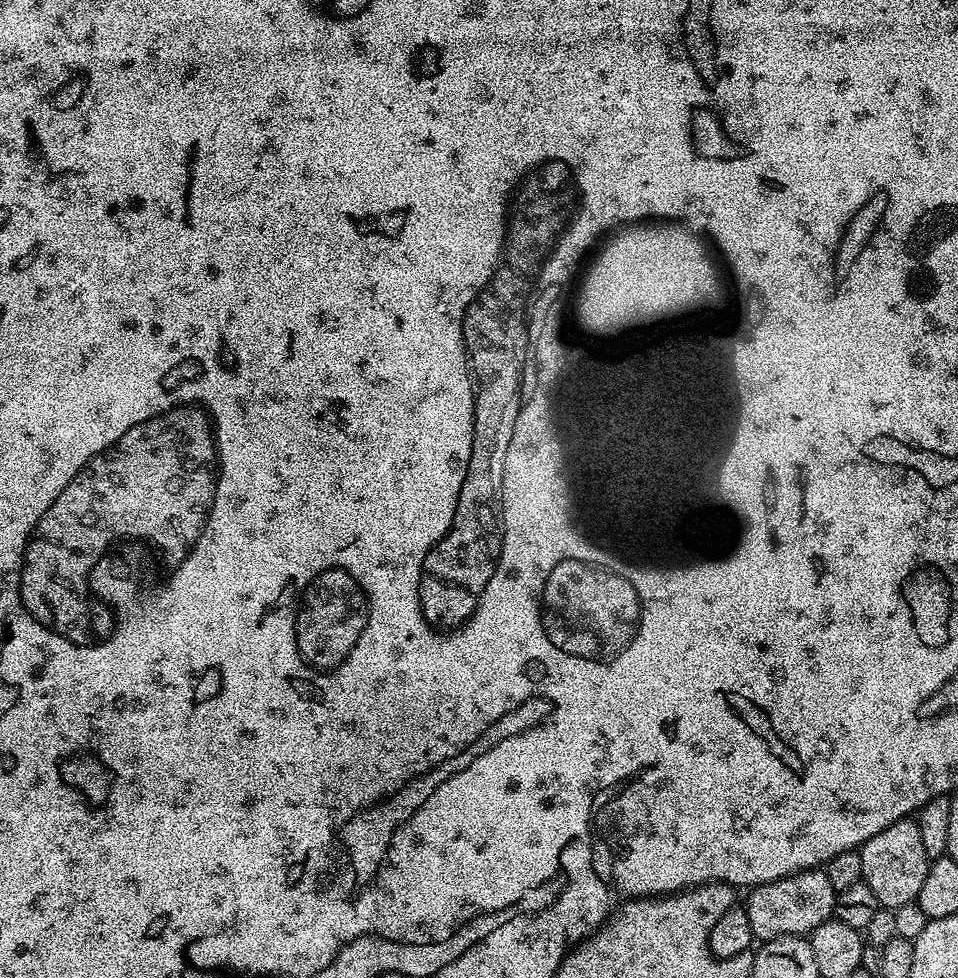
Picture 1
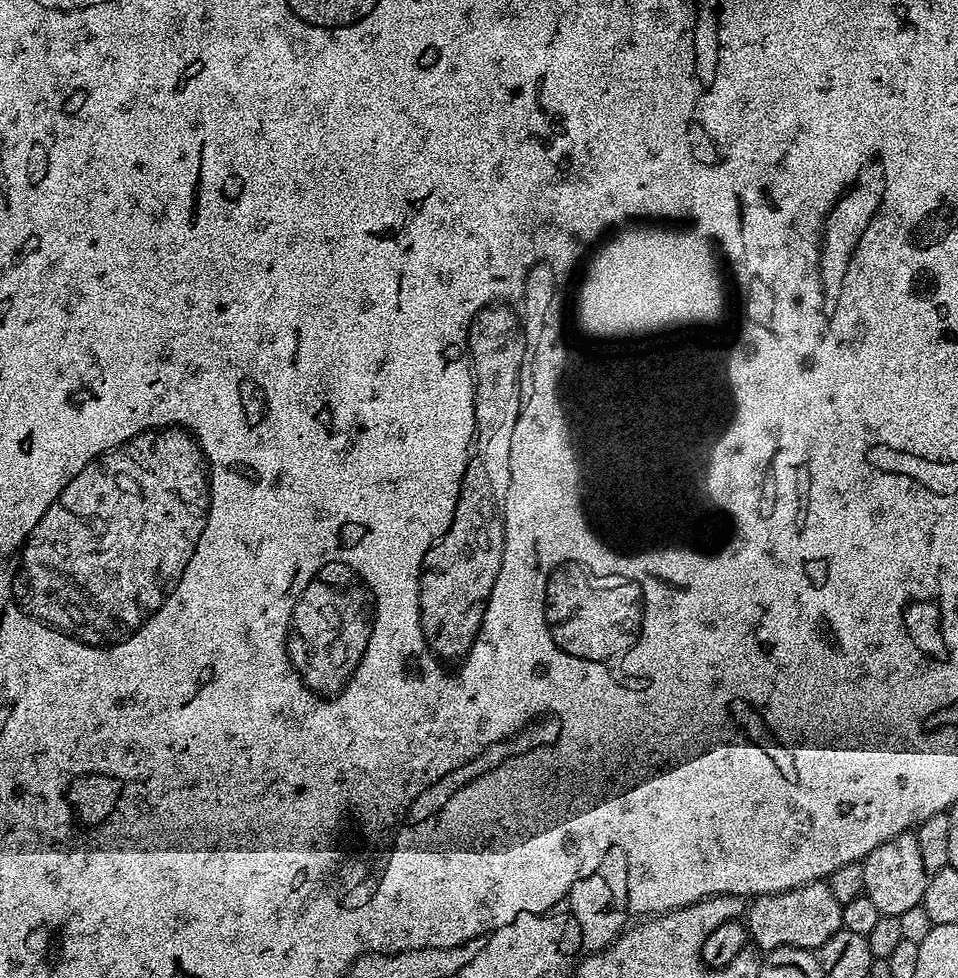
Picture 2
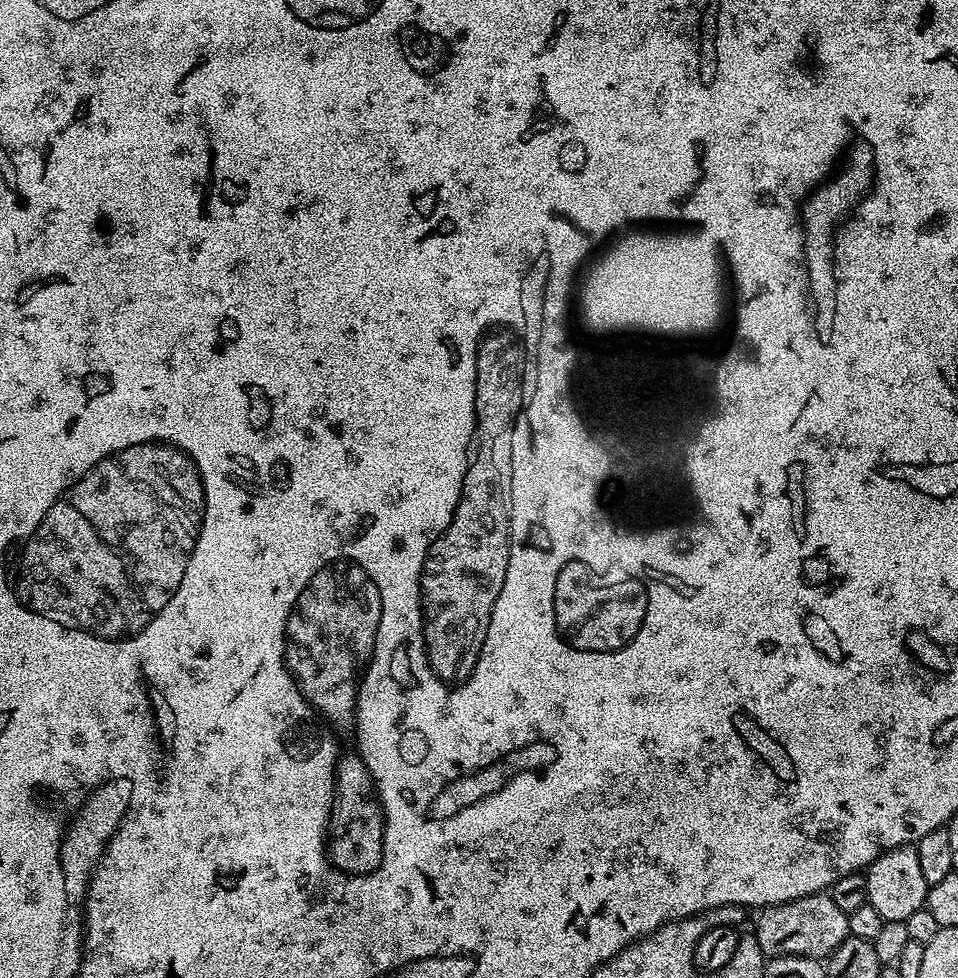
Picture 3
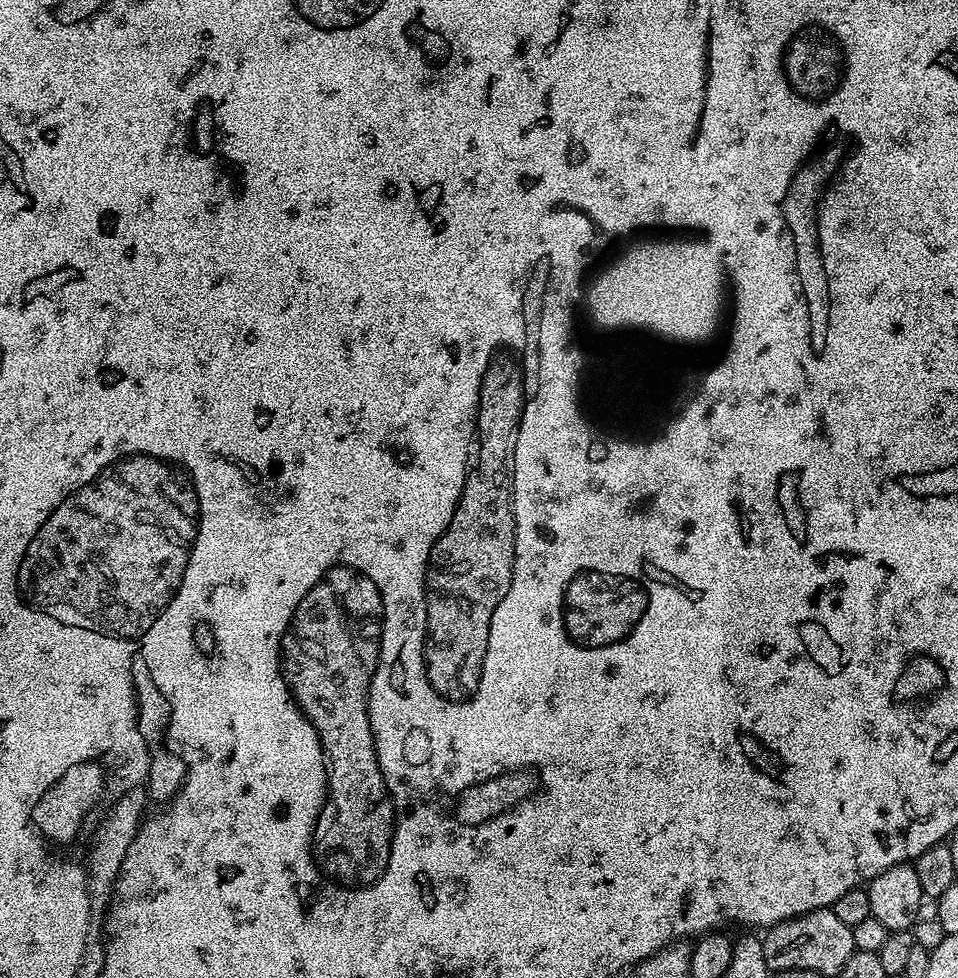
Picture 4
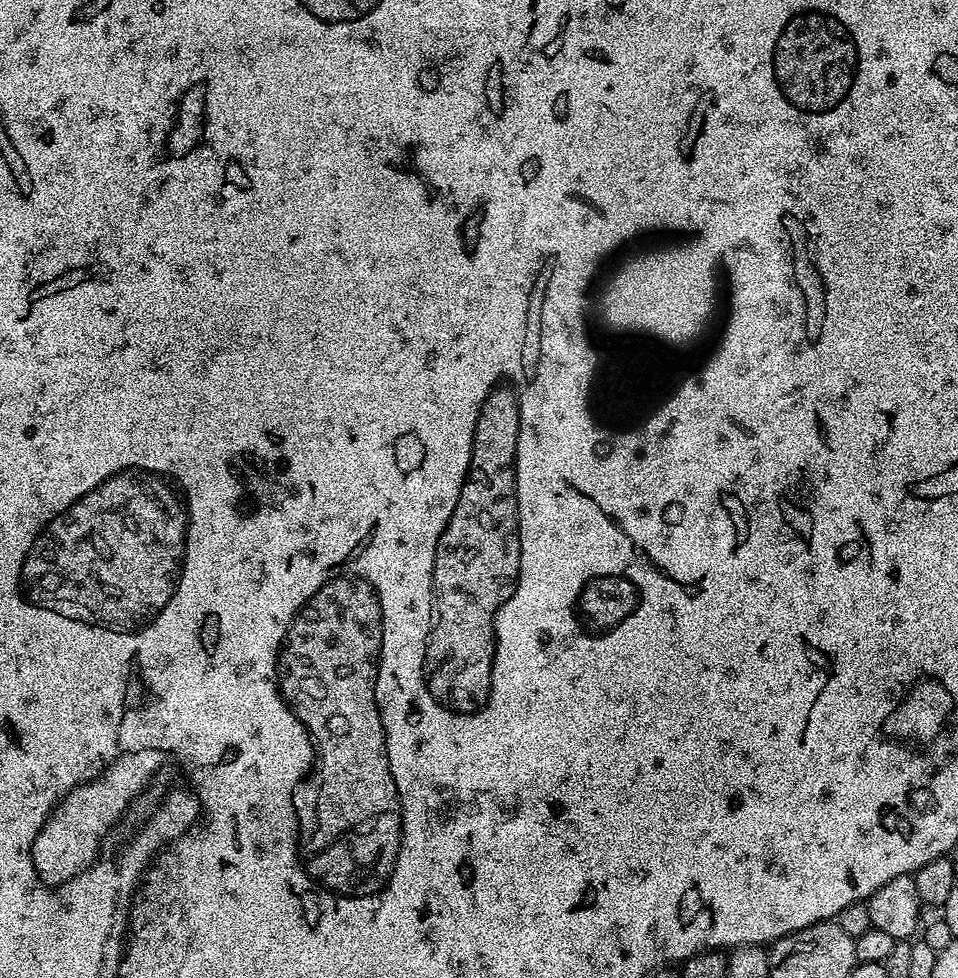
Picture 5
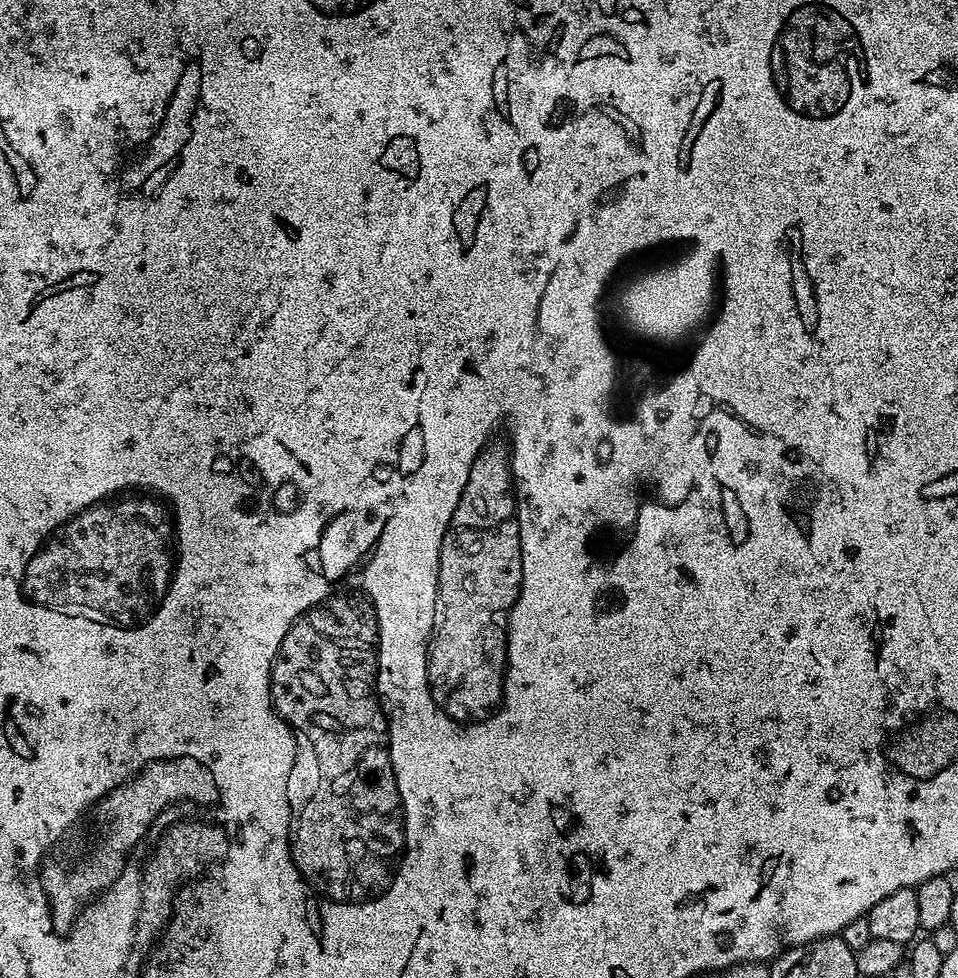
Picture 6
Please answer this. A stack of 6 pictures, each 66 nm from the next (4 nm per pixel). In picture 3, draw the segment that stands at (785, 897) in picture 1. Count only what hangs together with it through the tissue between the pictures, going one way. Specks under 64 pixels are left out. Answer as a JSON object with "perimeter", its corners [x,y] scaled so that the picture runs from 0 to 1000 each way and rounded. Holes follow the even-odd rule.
{"perimeter":[[[851,912],[820,924],[805,925],[792,934],[789,941],[789,965],[792,976],[799,980],[812,978],[840,978],[859,983],[887,956],[885,934],[871,926],[864,912]]]}

